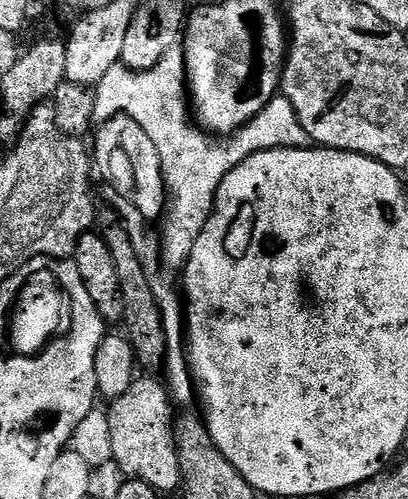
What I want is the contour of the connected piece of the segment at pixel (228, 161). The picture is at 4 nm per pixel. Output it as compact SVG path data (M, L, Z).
M180 47L167 50L160 62L142 72L133 72L122 63L111 66L95 86L95 95L94 123L105 123L118 114L129 116L143 126L143 134L147 134L147 138L155 142L155 150L159 150L167 197L161 248L165 251L166 262L177 269L189 259L195 238L199 238L203 226L207 226L207 218L213 213L213 196L201 196L205 192L205 184L201 180L211 179L213 172L218 181L227 178L239 162L251 158L251 154L256 152L272 148L308 148L311 144L307 130L303 130L303 122L299 122L299 114L295 114L295 106L291 106L283 94L273 96L265 109L255 114L255 118L251 118L238 132L222 140L214 138L198 126L191 115L185 53Z

